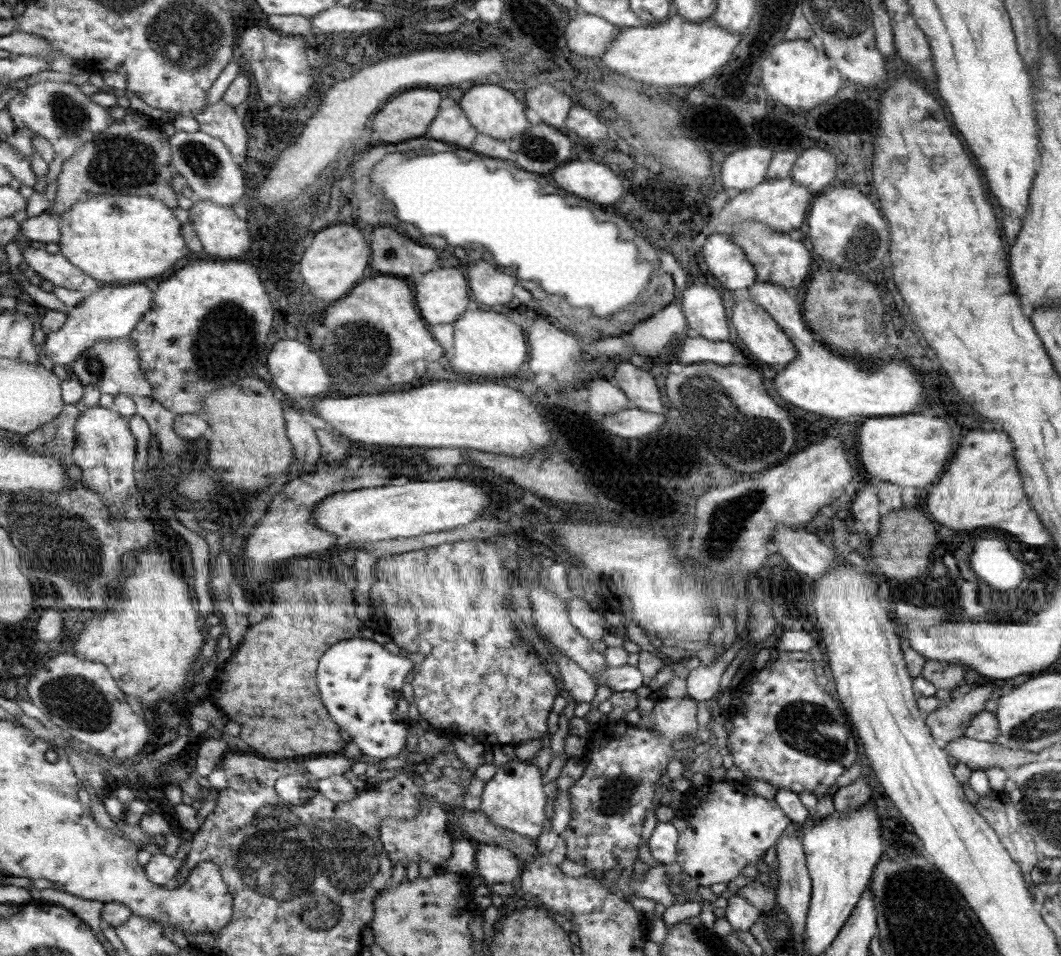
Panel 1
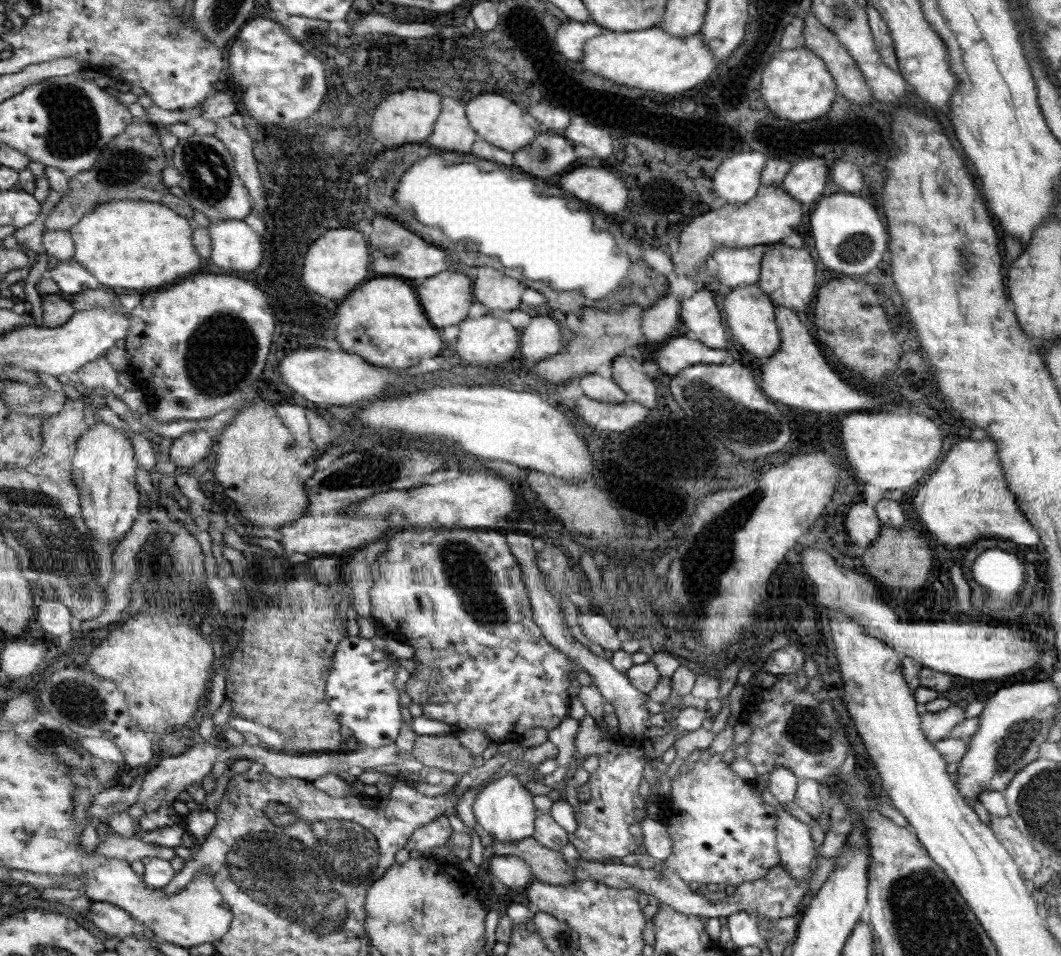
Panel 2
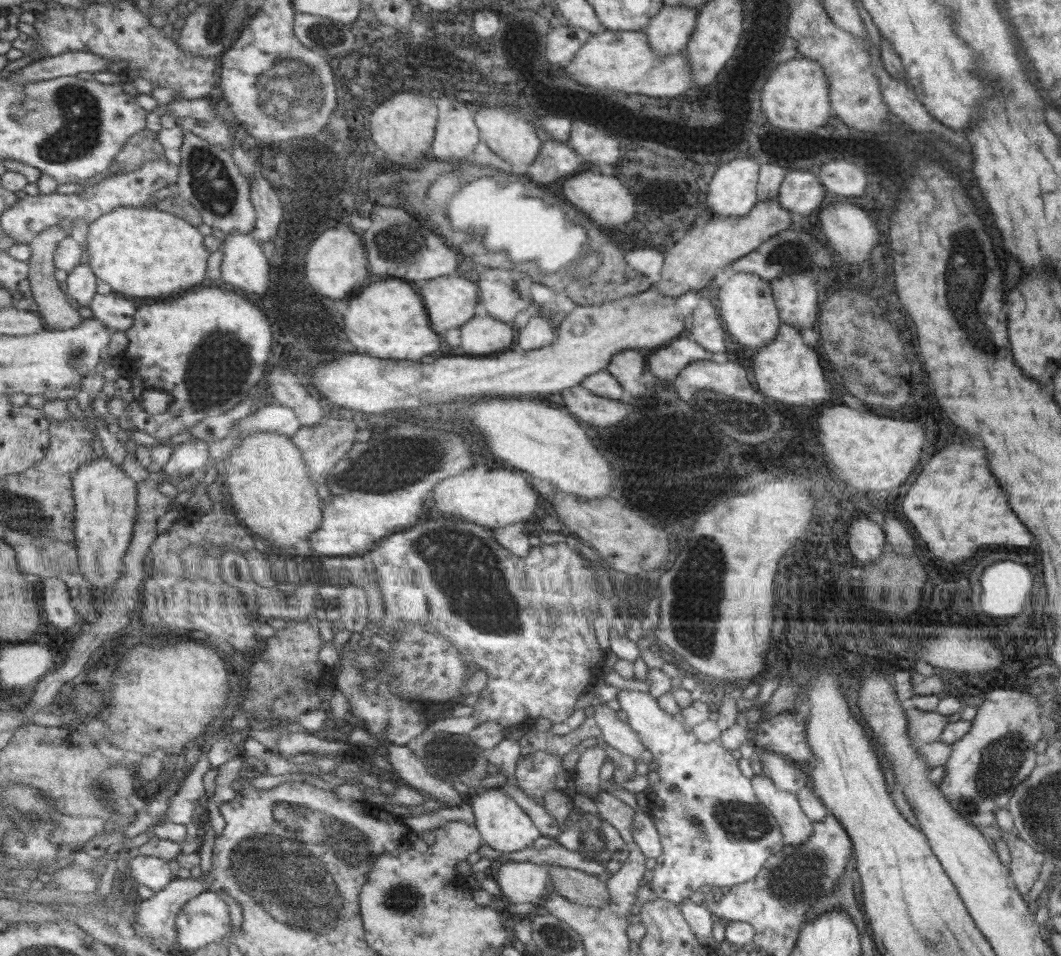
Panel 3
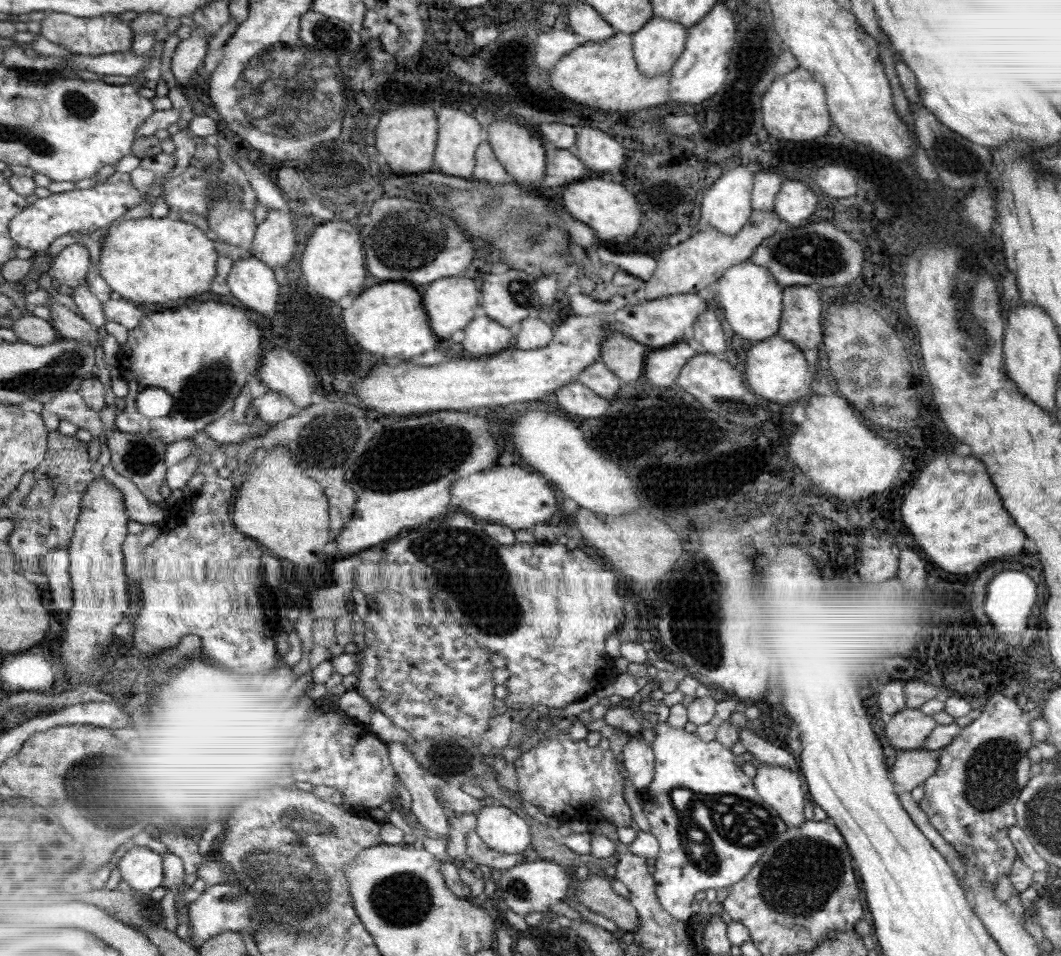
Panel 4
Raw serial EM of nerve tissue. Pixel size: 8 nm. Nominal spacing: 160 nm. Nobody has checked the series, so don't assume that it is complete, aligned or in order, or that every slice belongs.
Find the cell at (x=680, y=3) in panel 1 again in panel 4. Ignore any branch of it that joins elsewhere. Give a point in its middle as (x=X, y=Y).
(x=657, y=45)

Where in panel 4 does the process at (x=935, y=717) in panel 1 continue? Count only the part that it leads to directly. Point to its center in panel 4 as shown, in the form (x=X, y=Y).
(x=908, y=731)

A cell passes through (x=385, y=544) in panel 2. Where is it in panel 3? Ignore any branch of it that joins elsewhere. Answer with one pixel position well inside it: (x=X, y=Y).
(x=354, y=602)

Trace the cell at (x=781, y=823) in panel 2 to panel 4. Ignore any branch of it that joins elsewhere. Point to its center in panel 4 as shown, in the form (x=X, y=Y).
(x=780, y=788)

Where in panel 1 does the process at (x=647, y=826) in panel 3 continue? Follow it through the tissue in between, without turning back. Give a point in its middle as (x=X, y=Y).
(x=663, y=842)

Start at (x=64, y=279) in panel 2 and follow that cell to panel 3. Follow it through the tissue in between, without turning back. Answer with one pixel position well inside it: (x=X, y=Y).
(x=82, y=282)

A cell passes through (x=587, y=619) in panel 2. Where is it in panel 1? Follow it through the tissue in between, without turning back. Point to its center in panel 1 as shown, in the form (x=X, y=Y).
(x=592, y=625)

